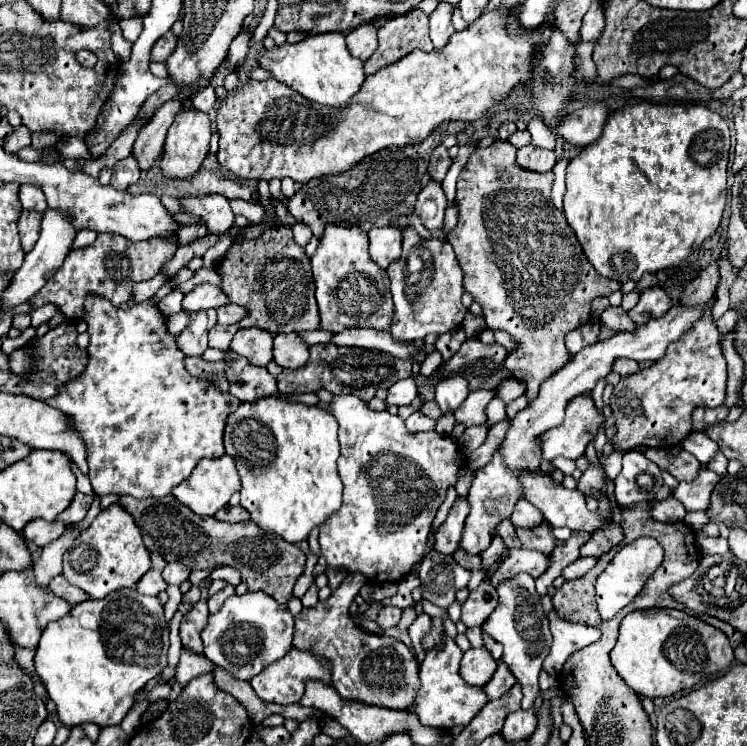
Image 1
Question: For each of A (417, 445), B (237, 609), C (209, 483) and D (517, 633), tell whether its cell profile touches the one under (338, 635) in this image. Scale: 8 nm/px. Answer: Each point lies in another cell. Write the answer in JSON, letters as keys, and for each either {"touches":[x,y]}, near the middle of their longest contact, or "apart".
{"A":{"touches":[361,573]},"B":{"touches":[293,630]},"C":"apart","D":"apart"}

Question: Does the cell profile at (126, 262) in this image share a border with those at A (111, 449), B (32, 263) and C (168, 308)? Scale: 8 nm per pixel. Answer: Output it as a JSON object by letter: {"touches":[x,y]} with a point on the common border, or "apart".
{"A":{"touches":[102,298]},"B":{"touches":[50,276]},"C":"apart"}

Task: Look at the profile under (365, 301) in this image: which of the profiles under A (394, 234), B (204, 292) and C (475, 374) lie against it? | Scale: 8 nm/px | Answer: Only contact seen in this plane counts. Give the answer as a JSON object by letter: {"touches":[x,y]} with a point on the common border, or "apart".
{"A":{"touches":[370,255]},"B":"apart","C":"apart"}

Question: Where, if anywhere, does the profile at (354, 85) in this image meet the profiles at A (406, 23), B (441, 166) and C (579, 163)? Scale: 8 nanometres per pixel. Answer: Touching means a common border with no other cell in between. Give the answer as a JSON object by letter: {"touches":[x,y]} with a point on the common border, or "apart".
{"A":{"touches":[363,69]},"B":"apart","C":"apart"}

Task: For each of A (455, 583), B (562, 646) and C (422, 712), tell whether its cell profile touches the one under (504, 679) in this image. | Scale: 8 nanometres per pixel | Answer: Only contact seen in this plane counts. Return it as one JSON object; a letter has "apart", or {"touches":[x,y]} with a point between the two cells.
{"A":"apart","B":"apart","C":{"touches":[486,693]}}

